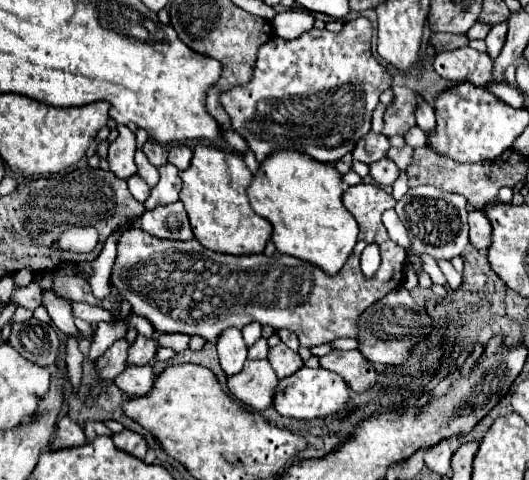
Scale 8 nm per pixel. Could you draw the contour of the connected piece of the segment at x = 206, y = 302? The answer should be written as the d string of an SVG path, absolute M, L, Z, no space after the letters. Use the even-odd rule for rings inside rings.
M354 185L344 191L344 207L356 217L360 235L358 243L348 257L346 265L340 269L336 277L324 277L324 273L306 261L300 261L290 255L224 255L216 251L208 251L202 247L196 239L192 241L170 241L152 237L150 233L142 231L140 227L130 227L118 235L118 255L114 261L114 269L110 275L112 287L118 289L118 299L124 299L132 305L132 313L148 319L156 333L186 333L186 335L200 335L210 343L216 343L222 331L236 327L242 329L252 321L258 321L260 325L270 325L274 331L288 329L294 331L300 339L300 347L314 347L326 341L334 341L340 337L358 337L358 319L360 315L376 301L386 297L390 291L398 289L402 285L402 269L404 269L404 257L406 251L390 241L386 227L382 223L382 213L386 209L396 207L396 199L386 193L378 185ZM368 243L378 243L382 253L382 265L376 271L376 275L368 281L364 281L360 273L360 253Z

